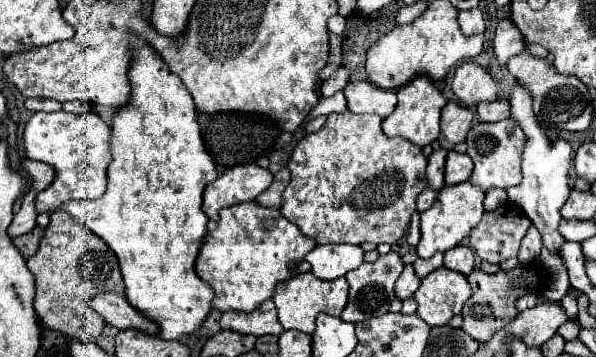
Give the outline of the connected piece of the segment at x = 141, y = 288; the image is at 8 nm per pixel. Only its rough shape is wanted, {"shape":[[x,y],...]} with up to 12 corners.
{"shape":[[132,39],[106,193],[62,211],[162,339],[198,331],[218,177],[188,89]]}

